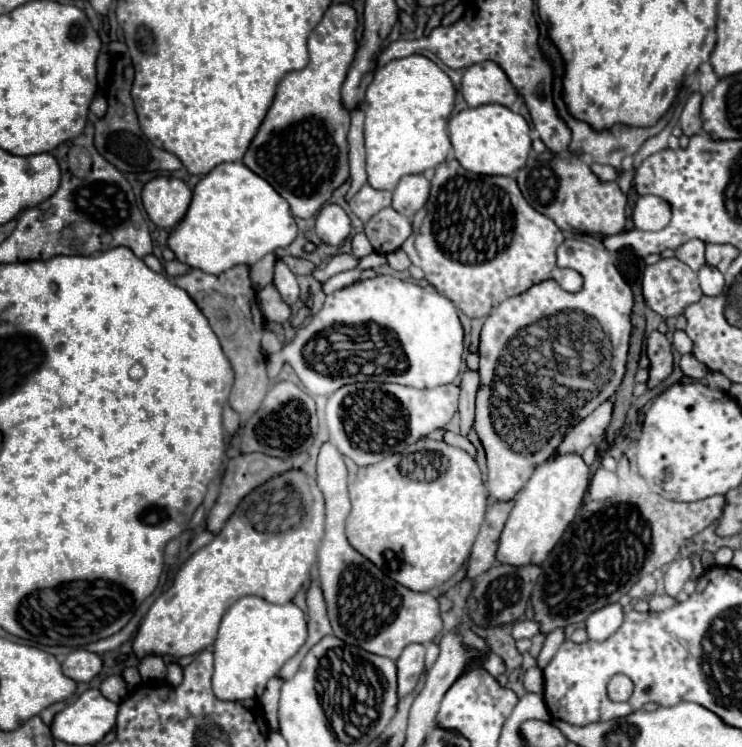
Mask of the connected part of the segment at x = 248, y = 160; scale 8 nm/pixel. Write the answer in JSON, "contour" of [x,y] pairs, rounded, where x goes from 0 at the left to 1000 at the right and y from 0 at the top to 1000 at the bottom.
{"contour":[[[446,7],[438,15],[414,55],[416,87],[379,106],[371,133],[325,213],[327,221],[354,237],[389,272],[392,285],[406,293],[422,290],[470,237],[470,149],[460,141],[460,114],[481,66],[478,33],[481,20],[470,7]]]}

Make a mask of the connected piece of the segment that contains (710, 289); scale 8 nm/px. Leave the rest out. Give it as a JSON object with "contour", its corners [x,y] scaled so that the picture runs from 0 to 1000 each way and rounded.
{"contour":[[[947,355],[939,368],[942,368],[942,379],[945,379],[945,387],[947,387],[950,395],[964,398],[964,395],[969,395],[974,390],[974,384],[977,384],[974,365],[969,365],[964,357]]]}

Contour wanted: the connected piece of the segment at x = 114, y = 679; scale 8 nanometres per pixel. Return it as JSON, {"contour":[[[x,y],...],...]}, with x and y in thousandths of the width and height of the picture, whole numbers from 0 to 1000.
{"contour":[[[150,904],[150,906],[144,906],[144,909],[136,914],[133,925],[139,928],[139,933],[144,933],[144,936],[150,936],[150,938],[155,938],[155,941],[168,938],[171,930],[174,930],[174,925],[171,925],[168,912],[163,909],[163,904]]]}

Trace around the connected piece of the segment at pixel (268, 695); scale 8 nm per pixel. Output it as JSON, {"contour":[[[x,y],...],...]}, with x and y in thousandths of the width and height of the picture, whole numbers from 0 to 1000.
{"contour":[[[368,906],[363,914],[360,914],[360,922],[352,933],[352,946],[360,957],[360,965],[363,965],[363,973],[365,979],[373,979],[373,938],[376,938],[376,920],[379,920],[381,909],[379,906]]]}

